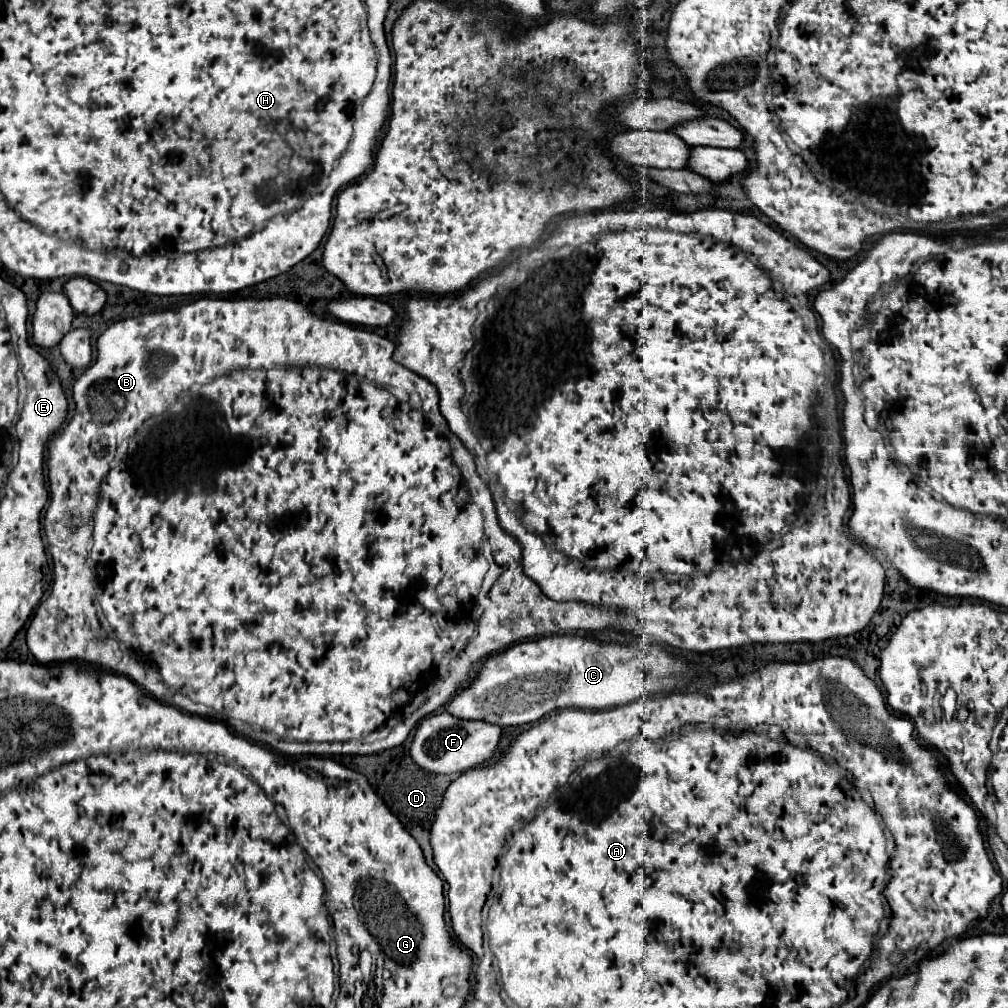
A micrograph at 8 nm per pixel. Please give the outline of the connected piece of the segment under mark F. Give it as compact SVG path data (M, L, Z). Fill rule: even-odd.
M446 713L430 715L416 727L414 739L410 743L410 757L418 767L430 773L462 773L476 765L482 765L494 755L500 733L502 729L498 725L482 721L462 721Z

